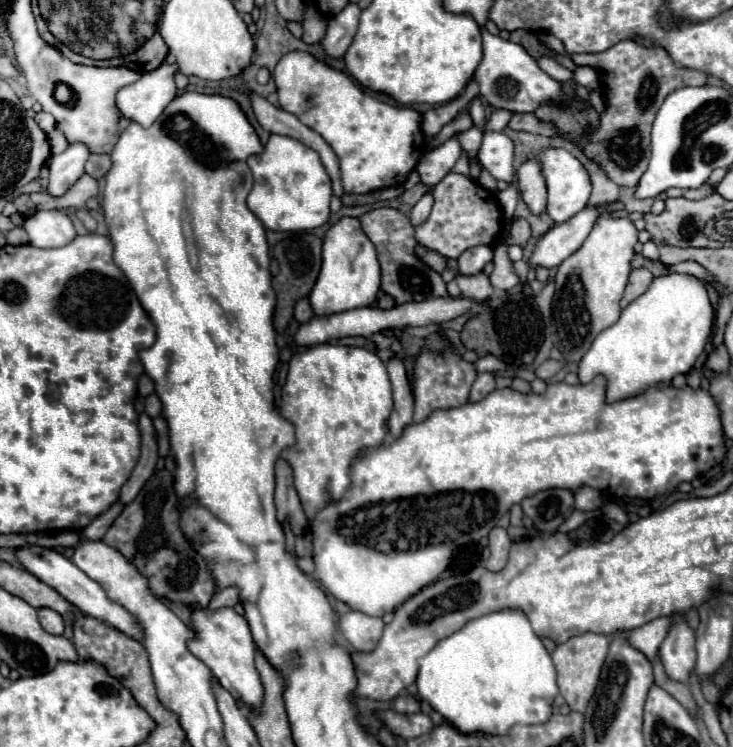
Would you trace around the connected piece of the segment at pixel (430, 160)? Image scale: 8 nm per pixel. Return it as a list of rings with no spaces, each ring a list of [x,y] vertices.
[[[452,135],[444,145],[436,147],[432,151],[426,151],[416,165],[416,171],[422,177],[422,183],[430,185],[430,187],[440,183],[442,177],[446,177],[450,173],[450,169],[454,167],[456,159],[460,155],[462,155],[462,147],[458,143],[458,135]]]

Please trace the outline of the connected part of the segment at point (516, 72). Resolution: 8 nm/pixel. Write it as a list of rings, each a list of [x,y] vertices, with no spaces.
[[[482,27],[484,39],[484,57],[474,73],[474,79],[480,87],[480,97],[486,99],[496,109],[510,109],[514,113],[536,111],[540,101],[548,101],[548,97],[556,97],[560,93],[560,83],[546,75],[538,63],[526,53],[524,47],[506,41],[498,35],[490,35],[486,27]]]

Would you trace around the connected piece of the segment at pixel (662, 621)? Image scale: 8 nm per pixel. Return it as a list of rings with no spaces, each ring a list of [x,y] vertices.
[[[658,617],[632,631],[622,631],[620,635],[624,635],[636,649],[640,649],[652,661],[654,655],[658,653],[660,643],[664,641],[664,637],[668,633],[668,625],[670,625],[670,617]]]

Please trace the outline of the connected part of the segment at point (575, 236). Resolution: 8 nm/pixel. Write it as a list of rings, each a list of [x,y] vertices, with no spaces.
[[[584,207],[576,217],[566,223],[552,227],[544,237],[540,237],[532,249],[528,259],[530,267],[558,267],[564,259],[568,259],[580,245],[584,237],[592,231],[592,225],[600,213],[606,213],[598,207]]]

